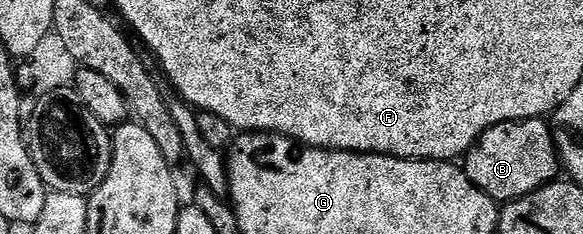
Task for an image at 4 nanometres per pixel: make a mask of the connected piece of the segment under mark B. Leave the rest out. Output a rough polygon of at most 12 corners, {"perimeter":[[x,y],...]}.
{"perimeter":[[541,117],[489,127],[465,154],[467,178],[496,203],[561,173]]}

